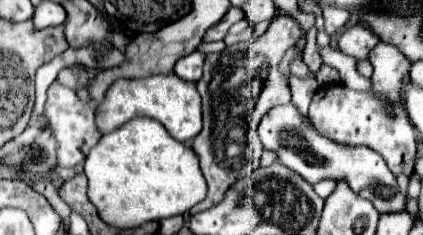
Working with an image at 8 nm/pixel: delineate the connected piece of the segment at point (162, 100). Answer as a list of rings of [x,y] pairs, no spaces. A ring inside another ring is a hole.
[[[158,74],[140,80],[118,78],[106,90],[106,96],[98,106],[100,108],[96,108],[96,128],[100,134],[112,132],[136,116],[148,116],[162,122],[170,136],[184,144],[190,144],[188,140],[192,140],[202,130],[201,97],[196,84],[182,80],[176,74]]]

